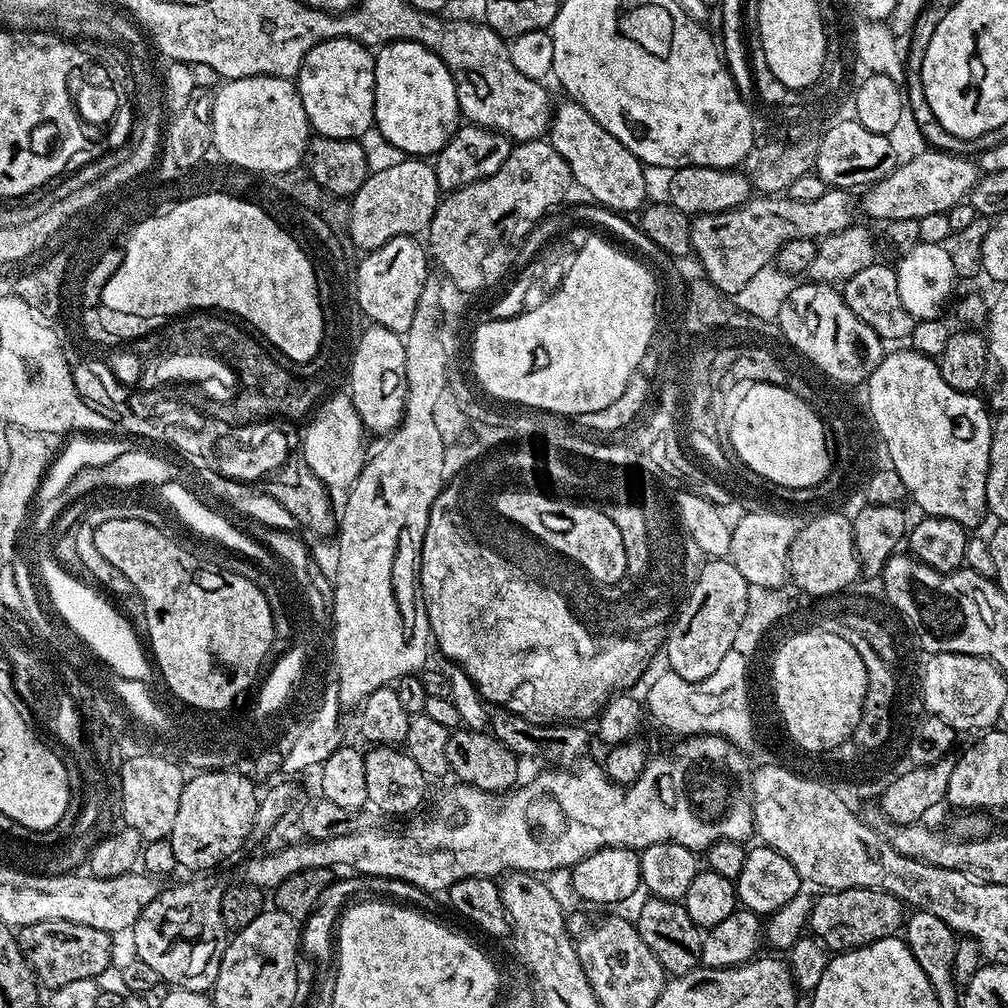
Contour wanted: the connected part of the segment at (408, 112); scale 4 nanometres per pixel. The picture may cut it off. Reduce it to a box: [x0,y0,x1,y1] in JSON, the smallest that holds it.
[374,40,462,158]

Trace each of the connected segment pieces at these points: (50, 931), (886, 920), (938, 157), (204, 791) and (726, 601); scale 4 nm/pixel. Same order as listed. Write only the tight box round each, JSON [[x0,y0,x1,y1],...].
[[16,920,113,990],[807,888,906,953],[863,150,978,222],[170,770,258,874],[662,558,750,683]]

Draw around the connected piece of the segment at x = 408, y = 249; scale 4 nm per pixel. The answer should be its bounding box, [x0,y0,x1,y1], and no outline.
[357,236,430,334]

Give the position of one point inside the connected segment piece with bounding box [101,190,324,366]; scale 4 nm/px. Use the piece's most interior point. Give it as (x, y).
(216, 249)

